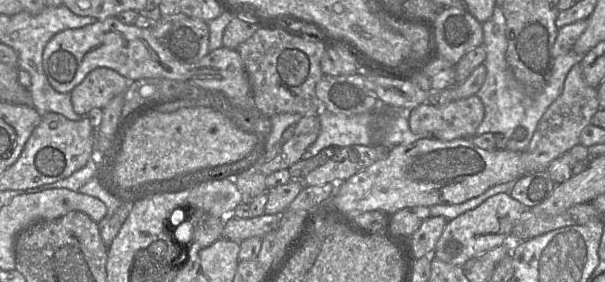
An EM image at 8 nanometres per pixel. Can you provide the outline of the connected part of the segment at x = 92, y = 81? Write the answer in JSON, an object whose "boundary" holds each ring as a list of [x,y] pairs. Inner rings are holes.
{"boundary":[[[96,68],[71,92],[76,114],[85,117],[93,108],[104,109],[116,96],[123,95],[129,81],[109,68]]]}

